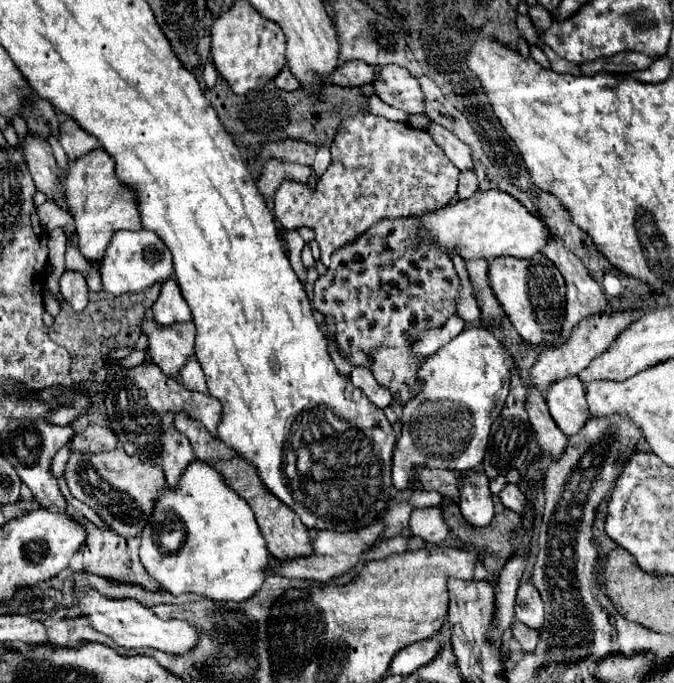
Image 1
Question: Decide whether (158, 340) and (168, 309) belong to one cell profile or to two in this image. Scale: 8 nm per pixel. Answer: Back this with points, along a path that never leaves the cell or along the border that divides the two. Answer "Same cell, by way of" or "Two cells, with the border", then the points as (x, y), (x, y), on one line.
Two cells, with the border (154, 319), (163, 326), (170, 326), (171, 324), (176, 324), (177, 322), (192, 321)

